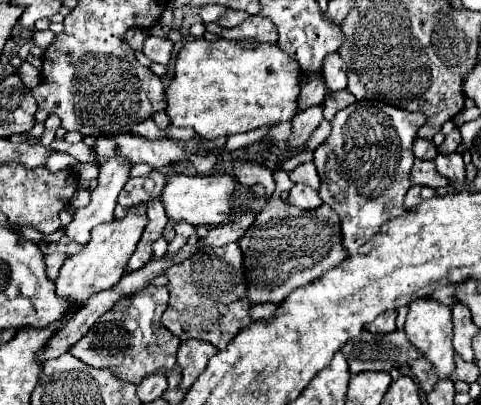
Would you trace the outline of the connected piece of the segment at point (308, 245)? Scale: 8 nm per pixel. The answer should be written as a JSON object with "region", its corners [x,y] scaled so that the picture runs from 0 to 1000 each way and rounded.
{"region":[[[572,422],[572,452],[563,491],[534,531],[530,551],[514,565],[514,580],[497,590],[522,748],[584,748],[601,723],[688,669],[717,640],[705,580],[705,536],[680,506],[630,521],[584,496],[584,472],[597,472],[593,452],[609,452],[601,442],[601,422]]]}

